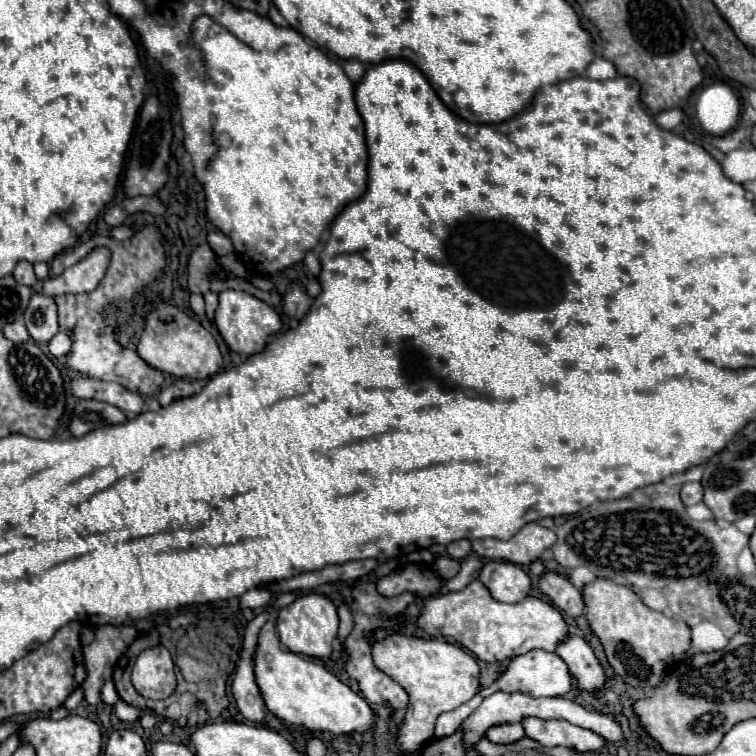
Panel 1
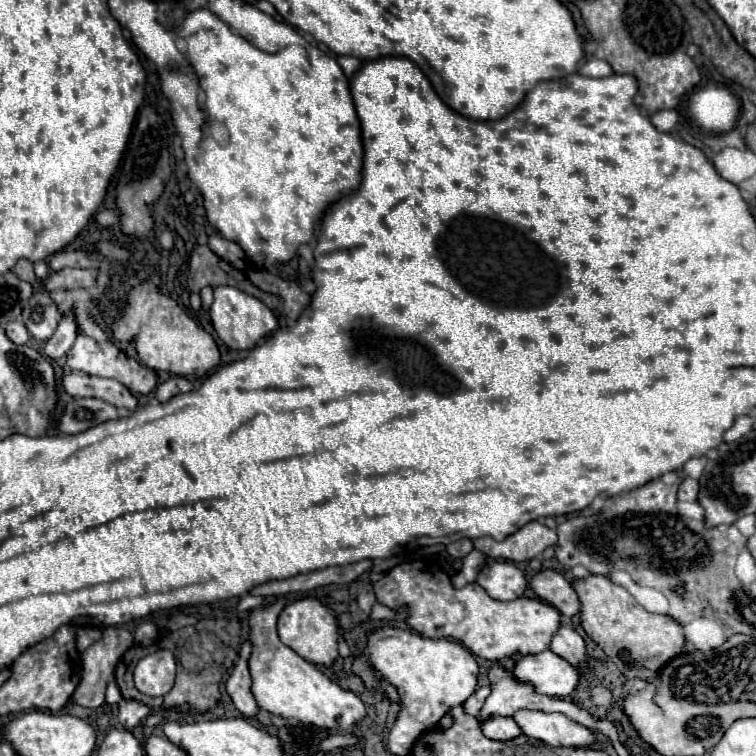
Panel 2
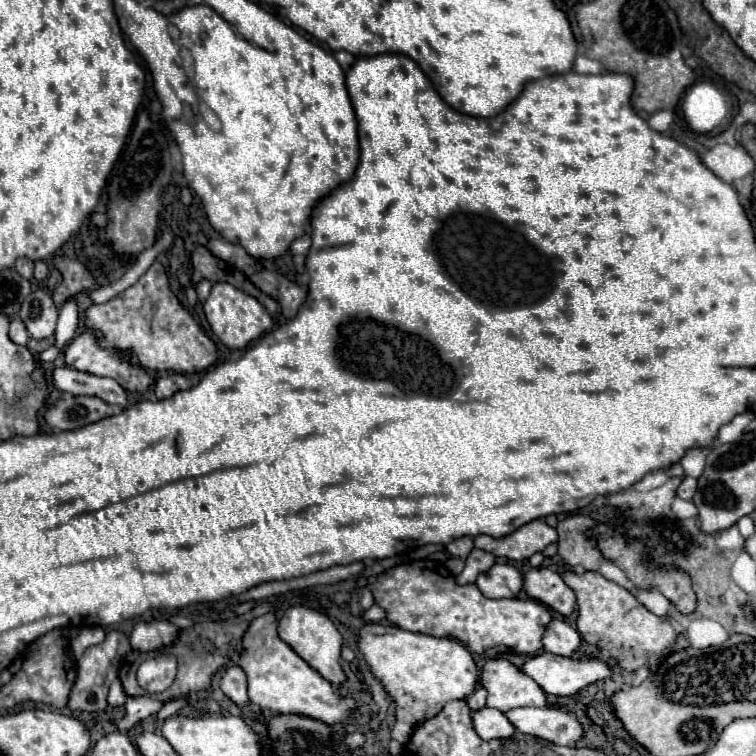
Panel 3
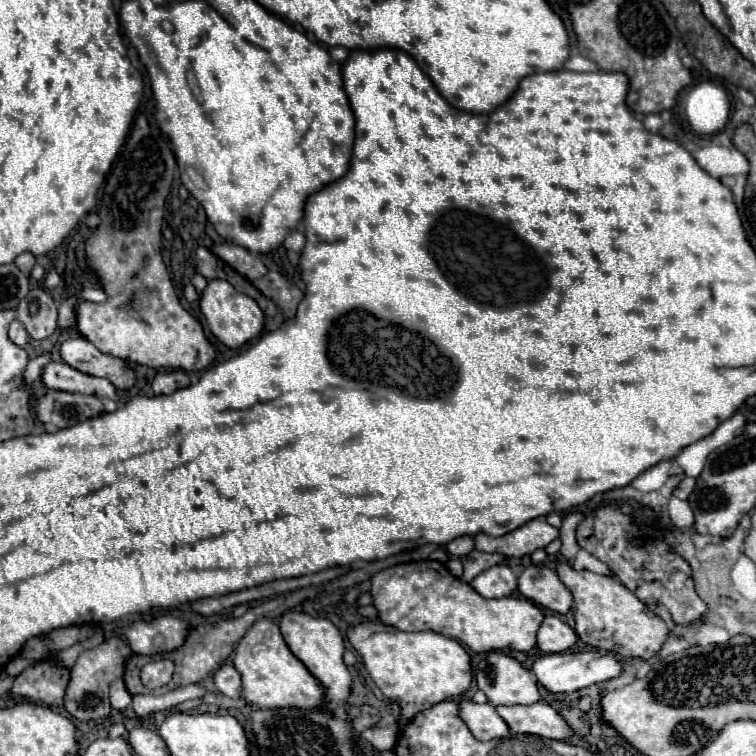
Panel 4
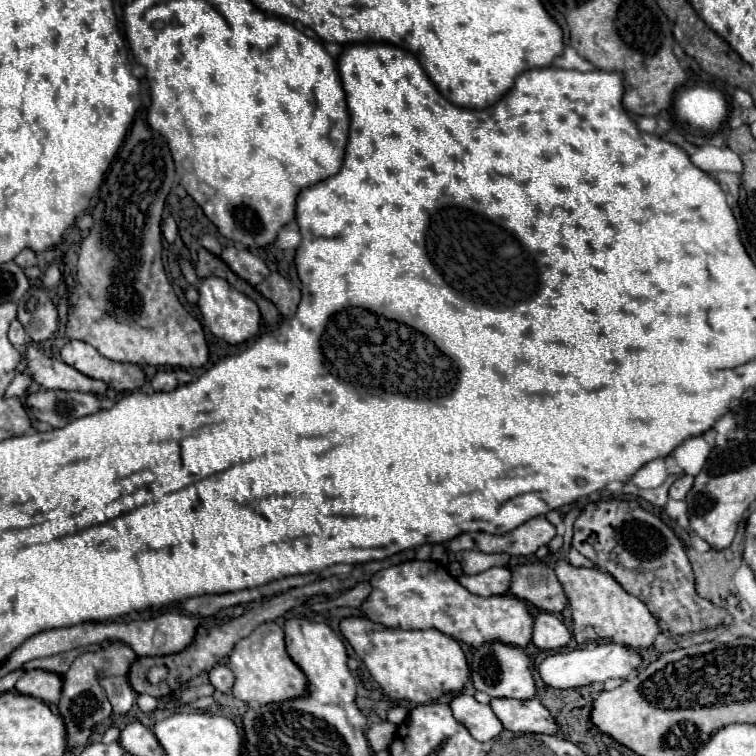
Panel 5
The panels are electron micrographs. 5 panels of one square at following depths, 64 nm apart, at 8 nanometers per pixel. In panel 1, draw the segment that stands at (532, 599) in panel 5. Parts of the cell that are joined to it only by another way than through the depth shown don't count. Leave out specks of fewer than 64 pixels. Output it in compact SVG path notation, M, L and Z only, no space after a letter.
M544 572L538 580L538 588L568 616L576 618L584 614L584 600L576 586L570 584L568 578L556 574L556 572Z

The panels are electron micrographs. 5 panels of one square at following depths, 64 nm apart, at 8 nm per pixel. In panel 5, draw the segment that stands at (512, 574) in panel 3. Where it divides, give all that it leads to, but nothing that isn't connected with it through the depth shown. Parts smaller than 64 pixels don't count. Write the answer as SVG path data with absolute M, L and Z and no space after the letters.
M490 568L482 574L460 574L456 580L466 586L472 594L478 596L494 596L494 594L506 594L510 588L510 572L508 568Z

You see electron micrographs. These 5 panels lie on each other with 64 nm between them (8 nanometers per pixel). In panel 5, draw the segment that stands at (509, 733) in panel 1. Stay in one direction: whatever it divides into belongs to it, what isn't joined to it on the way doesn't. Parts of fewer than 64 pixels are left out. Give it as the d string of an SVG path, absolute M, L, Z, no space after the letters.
M456 694L450 700L450 710L454 718L462 722L468 728L468 732L480 742L488 742L504 730L502 722L496 718L490 706L476 702L474 696Z

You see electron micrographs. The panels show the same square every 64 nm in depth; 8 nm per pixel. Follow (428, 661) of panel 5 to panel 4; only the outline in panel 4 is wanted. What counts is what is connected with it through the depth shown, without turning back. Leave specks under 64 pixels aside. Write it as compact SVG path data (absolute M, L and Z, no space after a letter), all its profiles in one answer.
M364 620L348 628L348 640L362 656L364 666L376 686L386 698L400 704L400 730L414 718L416 712L426 710L442 700L464 694L472 684L470 656L454 638L438 632L402 632L382 622Z

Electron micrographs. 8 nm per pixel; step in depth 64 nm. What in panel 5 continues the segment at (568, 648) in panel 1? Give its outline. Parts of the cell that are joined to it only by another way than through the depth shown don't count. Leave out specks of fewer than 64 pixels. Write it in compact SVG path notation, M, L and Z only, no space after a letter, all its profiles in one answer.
M536 612L534 614L534 630L532 630L532 644L542 650L558 650L572 640L568 628L550 612Z

